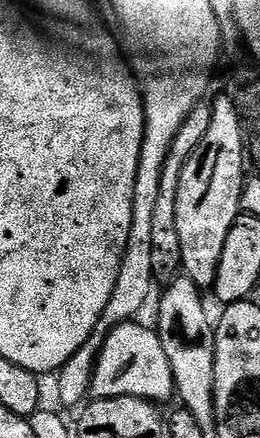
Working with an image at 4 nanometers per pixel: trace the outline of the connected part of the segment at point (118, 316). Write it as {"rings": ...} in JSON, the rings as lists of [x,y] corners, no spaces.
{"rings":[[[124,256],[122,267],[118,267],[118,283],[114,283],[114,291],[106,302],[106,311],[102,311],[90,339],[86,339],[86,343],[82,343],[82,347],[78,347],[78,351],[74,351],[74,355],[59,369],[58,376],[55,378],[55,380],[57,379],[56,393],[60,396],[62,404],[78,404],[77,406],[79,406],[85,400],[83,397],[87,398],[91,394],[96,361],[100,357],[108,333],[114,331],[114,327],[118,327],[122,323],[139,318],[139,313],[147,307],[148,300],[152,297],[152,285],[155,286],[156,284],[154,267],[149,261],[146,259],[132,261],[131,256]]]}

